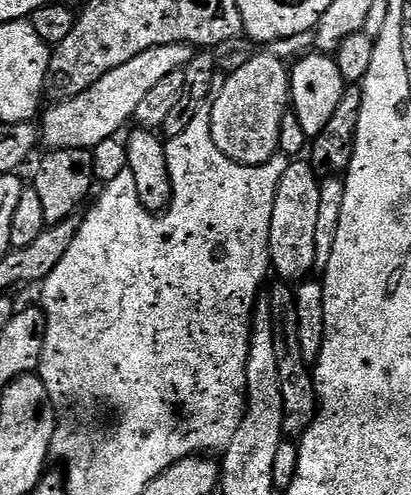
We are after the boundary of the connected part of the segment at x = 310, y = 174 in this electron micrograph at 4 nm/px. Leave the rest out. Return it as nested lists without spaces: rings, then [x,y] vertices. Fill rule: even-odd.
[[[301,160],[290,161],[287,172],[283,172],[283,180],[279,180],[269,237],[269,260],[272,269],[278,279],[290,284],[308,279],[312,275],[309,273],[317,266],[315,228],[319,225],[319,198],[322,183],[322,179],[317,178],[318,171],[308,161],[307,163],[297,161]]]

